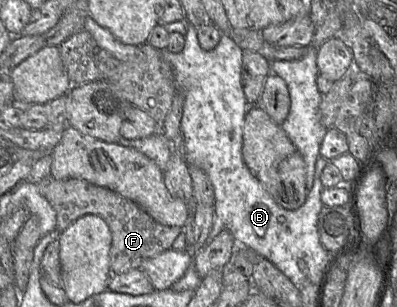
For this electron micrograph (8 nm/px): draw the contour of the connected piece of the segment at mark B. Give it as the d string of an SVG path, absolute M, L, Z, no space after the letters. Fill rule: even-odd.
M187 23L183 50L180 53L171 53L167 49L159 51L172 69L175 92L183 96L181 131L185 141L185 161L188 165L198 167L206 173L214 191L213 224L204 246L210 244L222 230L228 230L237 244L247 246L271 261L299 290L304 286L317 285L331 254L322 246L318 231L318 216L324 207L321 201L324 186L320 177L330 160L318 157L313 186L308 192L305 203L296 210L284 209L275 202L243 161L243 126L249 106L241 81L243 50L228 35L222 34L217 46L205 51L199 45L197 29Z

